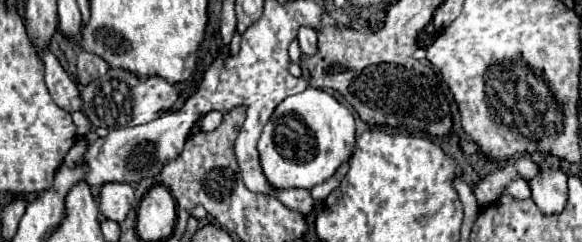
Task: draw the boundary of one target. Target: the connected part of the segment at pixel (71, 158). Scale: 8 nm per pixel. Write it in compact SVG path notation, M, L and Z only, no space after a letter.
M79 137L77 143L71 147L71 151L67 153L65 157L65 165L67 167L79 167L79 165L85 165L85 151L87 151L87 141L85 137Z

